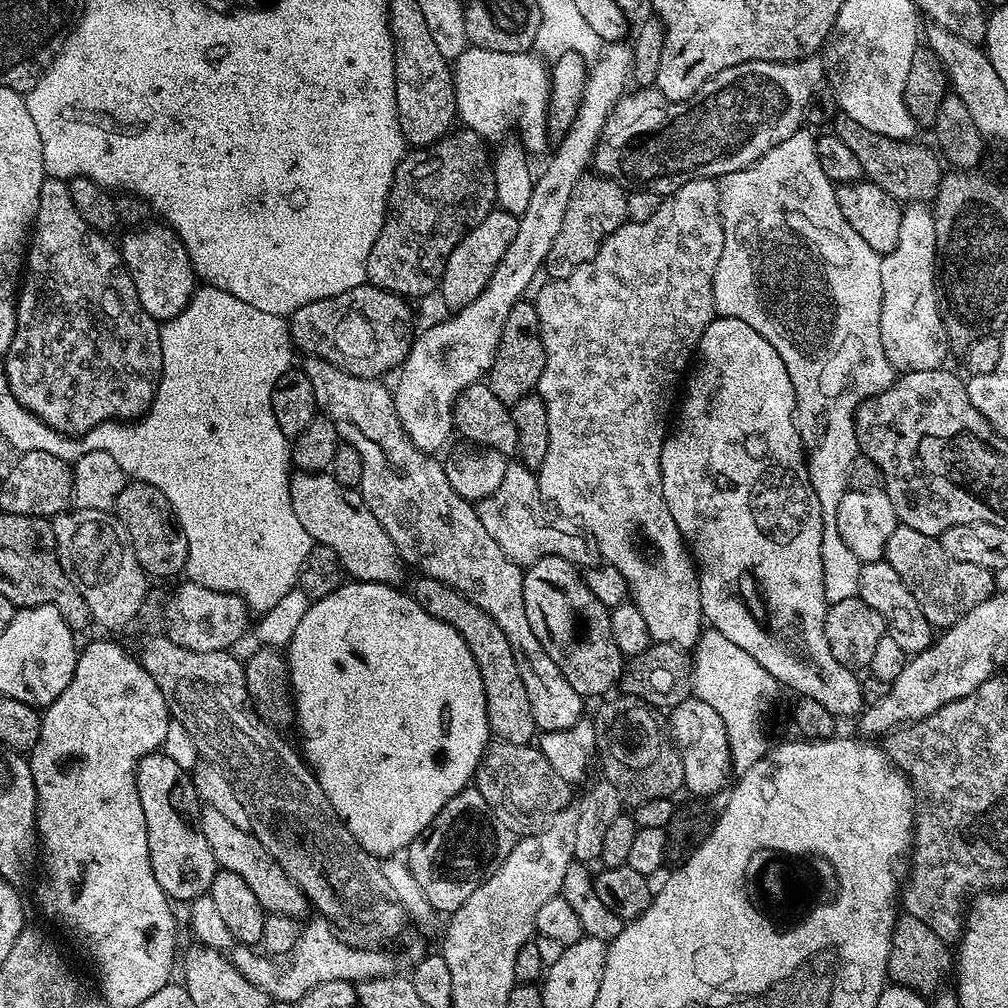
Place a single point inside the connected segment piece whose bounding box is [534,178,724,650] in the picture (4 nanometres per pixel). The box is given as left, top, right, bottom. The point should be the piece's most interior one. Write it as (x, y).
(618, 333)

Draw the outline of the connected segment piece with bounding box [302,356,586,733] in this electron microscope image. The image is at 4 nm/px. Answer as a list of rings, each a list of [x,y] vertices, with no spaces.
[[[308,356],[305,361],[305,364],[302,364],[302,370],[310,378],[310,386],[314,386],[314,398],[316,399],[317,409],[335,422],[341,441],[346,444],[352,444],[354,450],[358,450],[358,454],[362,454],[362,482],[358,489],[360,497],[364,499],[366,506],[370,506],[374,518],[378,518],[378,522],[384,527],[386,534],[390,534],[396,549],[400,552],[400,559],[404,561],[405,565],[412,567],[413,564],[418,570],[417,573],[429,576],[430,578],[438,578],[438,582],[446,582],[446,586],[458,590],[466,598],[470,598],[470,602],[482,606],[482,610],[486,610],[486,614],[490,614],[490,618],[494,618],[494,622],[498,622],[498,626],[502,626],[502,634],[506,634],[506,638],[514,650],[514,658],[518,662],[518,674],[522,674],[522,683],[526,685],[526,694],[530,697],[530,710],[534,710],[534,722],[541,733],[564,732],[567,728],[573,728],[585,715],[584,704],[586,704],[586,700],[585,697],[578,694],[578,690],[574,690],[574,686],[570,686],[570,682],[566,682],[562,670],[558,670],[558,666],[554,666],[550,654],[546,654],[546,650],[542,650],[542,642],[538,642],[538,634],[534,634],[534,630],[530,630],[530,621],[526,619],[526,602],[522,598],[524,572],[521,565],[514,563],[510,558],[506,558],[506,554],[502,554],[498,542],[494,542],[494,538],[490,538],[490,534],[486,534],[486,529],[483,528],[482,522],[478,518],[473,501],[464,500],[463,496],[458,494],[454,487],[450,486],[450,482],[447,481],[446,474],[444,473],[443,463],[435,455],[418,450],[418,446],[414,446],[414,442],[410,442],[410,438],[406,434],[406,430],[402,430],[402,422],[394,410],[394,398],[392,397],[389,385],[384,385],[384,382],[381,382],[379,379],[363,380],[357,376],[352,376],[350,373],[337,368],[330,361],[323,360],[320,356]]]

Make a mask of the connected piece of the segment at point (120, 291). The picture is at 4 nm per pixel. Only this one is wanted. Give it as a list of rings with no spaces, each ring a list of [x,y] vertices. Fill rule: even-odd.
[[[46,178],[42,182],[42,190],[38,194],[38,210],[36,222],[30,233],[30,243],[26,248],[26,267],[22,272],[22,283],[18,288],[16,298],[16,329],[14,342],[10,342],[7,352],[3,353],[2,371],[6,374],[10,390],[16,401],[27,412],[33,412],[47,428],[53,428],[69,438],[79,438],[107,420],[117,419],[121,422],[131,422],[143,417],[152,399],[156,396],[156,385],[162,370],[162,342],[160,341],[160,324],[142,306],[138,298],[138,290],[134,290],[134,282],[130,278],[130,270],[126,270],[124,260],[120,257],[119,247],[108,241],[109,237],[102,232],[96,232],[85,222],[82,214],[74,206],[70,198],[67,180]]]

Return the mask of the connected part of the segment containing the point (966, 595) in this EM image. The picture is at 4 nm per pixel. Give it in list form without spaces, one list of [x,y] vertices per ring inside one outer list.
[[[937,546],[926,553],[926,558],[914,570],[907,586],[933,629],[943,630],[961,620],[974,605],[993,595],[994,572],[990,568],[974,566],[974,562],[958,562],[958,558],[950,558],[946,550]]]

